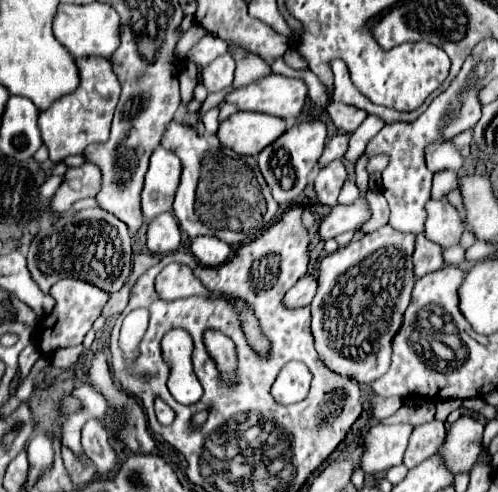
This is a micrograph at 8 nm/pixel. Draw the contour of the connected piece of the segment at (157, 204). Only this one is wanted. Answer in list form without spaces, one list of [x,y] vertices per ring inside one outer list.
[[[157,146],[151,154],[149,170],[145,174],[145,188],[141,194],[141,206],[147,220],[159,216],[161,212],[171,210],[175,190],[179,186],[181,176],[181,162],[179,158],[165,150],[163,146]]]

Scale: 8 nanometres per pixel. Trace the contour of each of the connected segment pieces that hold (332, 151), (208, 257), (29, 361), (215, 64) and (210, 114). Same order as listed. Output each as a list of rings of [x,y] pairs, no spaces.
[[[335,134],[335,136],[329,140],[329,144],[325,146],[325,152],[323,152],[321,160],[319,160],[319,166],[329,164],[331,160],[343,158],[343,154],[345,154],[347,148],[349,148],[349,138],[351,138],[349,134]]]
[[[199,236],[191,240],[191,252],[205,266],[219,266],[231,256],[231,246],[215,236]]]
[[[35,342],[30,343],[19,355],[19,384],[29,376],[33,364],[41,358],[41,352]]]
[[[223,54],[205,68],[201,68],[201,84],[209,92],[219,92],[233,84],[233,72],[235,72],[235,60],[231,54]]]
[[[215,108],[207,110],[205,116],[203,116],[203,124],[205,124],[205,130],[207,134],[215,134],[217,128],[219,128],[219,122],[217,122],[217,114],[215,114]]]

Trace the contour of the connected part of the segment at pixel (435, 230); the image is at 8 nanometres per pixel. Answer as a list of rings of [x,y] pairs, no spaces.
[[[429,200],[427,202],[427,222],[425,236],[439,244],[443,250],[457,246],[465,230],[463,218],[447,200]]]

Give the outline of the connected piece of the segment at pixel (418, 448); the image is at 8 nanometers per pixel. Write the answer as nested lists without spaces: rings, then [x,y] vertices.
[[[433,420],[433,422],[427,422],[427,424],[417,426],[413,430],[413,434],[411,434],[409,448],[405,452],[403,464],[407,468],[417,466],[425,458],[433,456],[439,450],[439,446],[443,444],[443,440],[445,440],[445,426],[443,426],[443,422]]]

